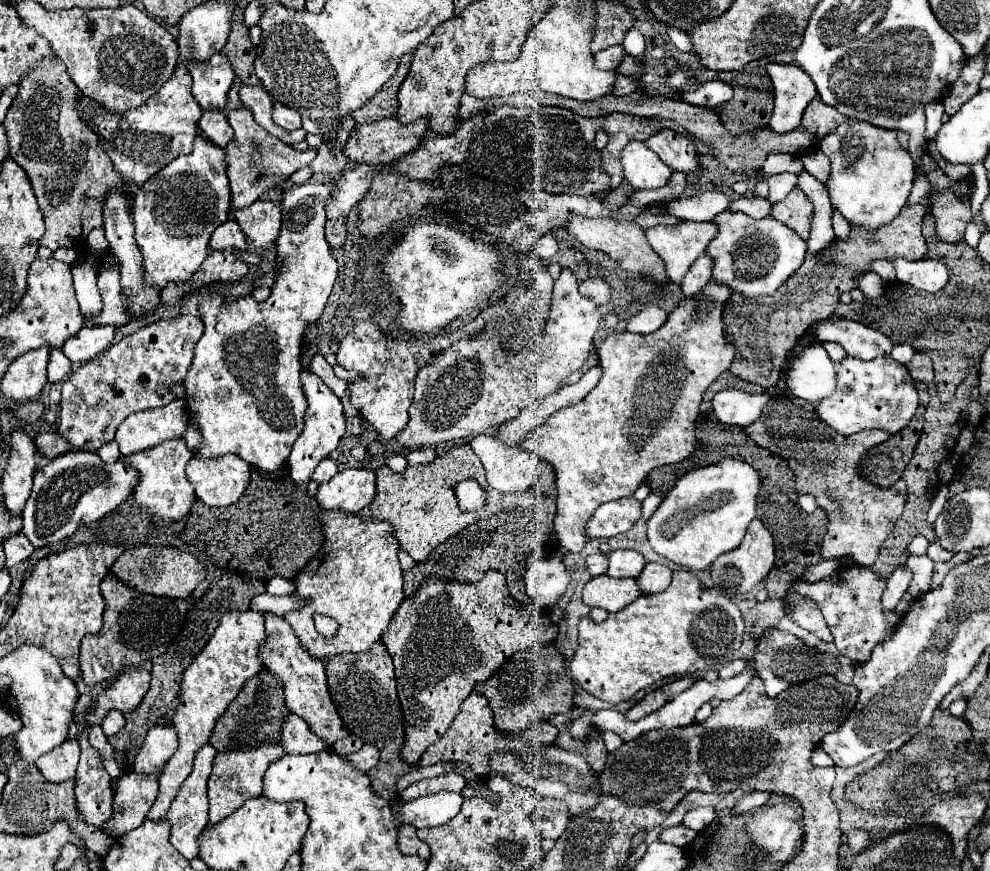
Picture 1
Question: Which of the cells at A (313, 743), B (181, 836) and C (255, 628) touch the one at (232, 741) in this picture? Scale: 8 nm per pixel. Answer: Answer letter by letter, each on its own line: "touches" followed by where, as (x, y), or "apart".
A: touches (280, 726)
B: touches (213, 747)
C: touches (228, 704)

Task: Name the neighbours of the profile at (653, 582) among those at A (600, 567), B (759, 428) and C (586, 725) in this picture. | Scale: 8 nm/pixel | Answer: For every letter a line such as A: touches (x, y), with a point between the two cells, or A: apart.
A: apart
B: apart
C: apart

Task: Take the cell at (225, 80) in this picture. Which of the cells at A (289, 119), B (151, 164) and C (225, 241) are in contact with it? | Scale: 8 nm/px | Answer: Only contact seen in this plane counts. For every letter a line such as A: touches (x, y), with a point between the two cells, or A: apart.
A: apart
B: touches (191, 87)
C: apart

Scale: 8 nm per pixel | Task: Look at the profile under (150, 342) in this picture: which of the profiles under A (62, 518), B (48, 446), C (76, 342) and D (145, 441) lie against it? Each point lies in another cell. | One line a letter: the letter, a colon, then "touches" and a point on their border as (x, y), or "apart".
A: touches (83, 450)
B: touches (64, 440)
C: touches (97, 355)
D: touches (136, 412)

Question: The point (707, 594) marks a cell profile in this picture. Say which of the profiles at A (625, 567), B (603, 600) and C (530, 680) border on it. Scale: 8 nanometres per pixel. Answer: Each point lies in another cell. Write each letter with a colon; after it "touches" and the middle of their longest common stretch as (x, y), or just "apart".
A: apart
B: touches (625, 606)
C: touches (571, 678)

